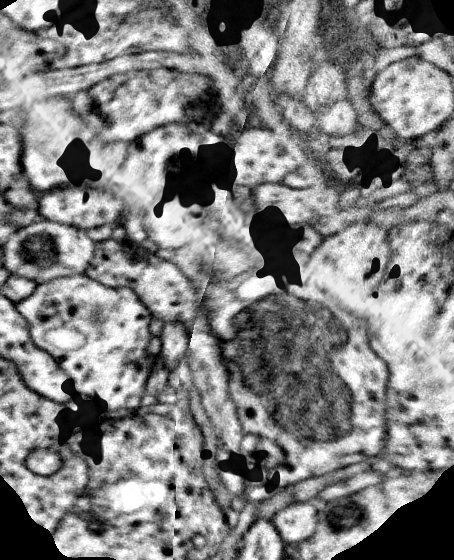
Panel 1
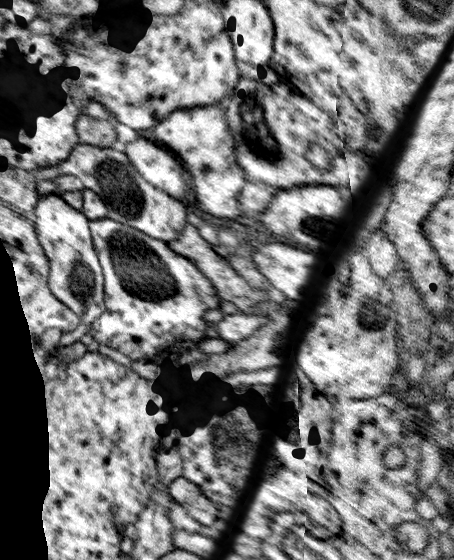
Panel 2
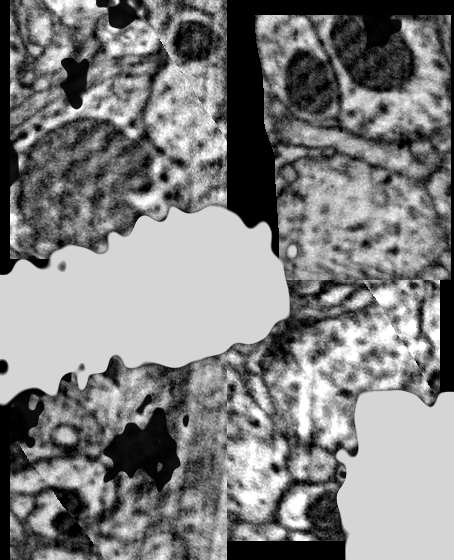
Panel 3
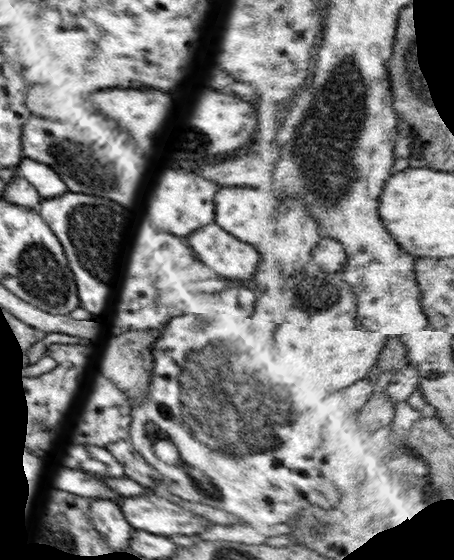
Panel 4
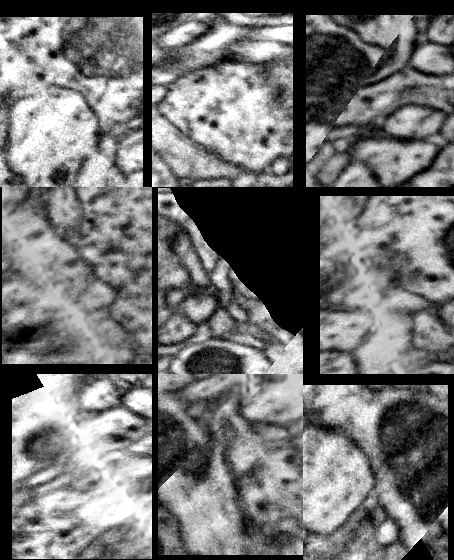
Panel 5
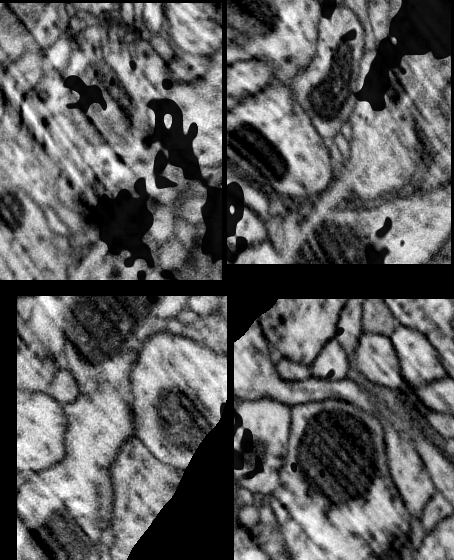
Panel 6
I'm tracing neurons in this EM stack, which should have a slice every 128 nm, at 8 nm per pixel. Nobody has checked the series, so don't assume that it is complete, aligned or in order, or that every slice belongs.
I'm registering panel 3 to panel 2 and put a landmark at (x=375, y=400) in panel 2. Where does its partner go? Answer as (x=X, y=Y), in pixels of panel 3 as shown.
(x=222, y=160)

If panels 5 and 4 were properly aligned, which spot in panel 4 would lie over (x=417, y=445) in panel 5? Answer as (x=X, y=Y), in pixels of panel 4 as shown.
(x=322, y=175)

